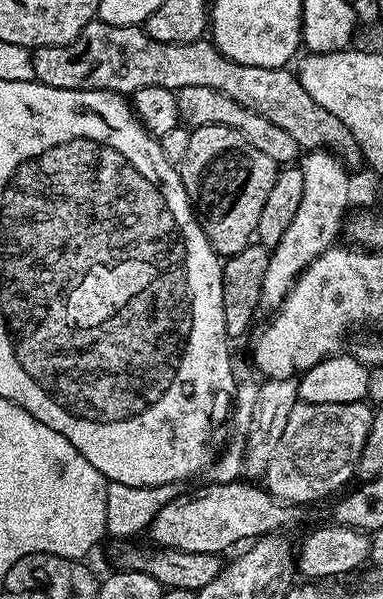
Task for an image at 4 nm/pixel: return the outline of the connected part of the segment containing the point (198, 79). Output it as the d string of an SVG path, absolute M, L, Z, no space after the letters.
M103 21L88 23L74 37L72 43L37 47L31 52L35 82L45 83L54 89L75 91L115 91L130 97L146 85L162 85L178 92L190 85L203 85L205 89L218 89L226 93L238 105L266 117L278 129L286 129L290 137L302 149L331 149L349 168L362 163L360 147L354 141L350 129L326 113L306 89L302 89L299 78L291 70L275 67L262 69L258 65L238 65L230 61L207 38L186 45L154 41L139 26L119 27Z

